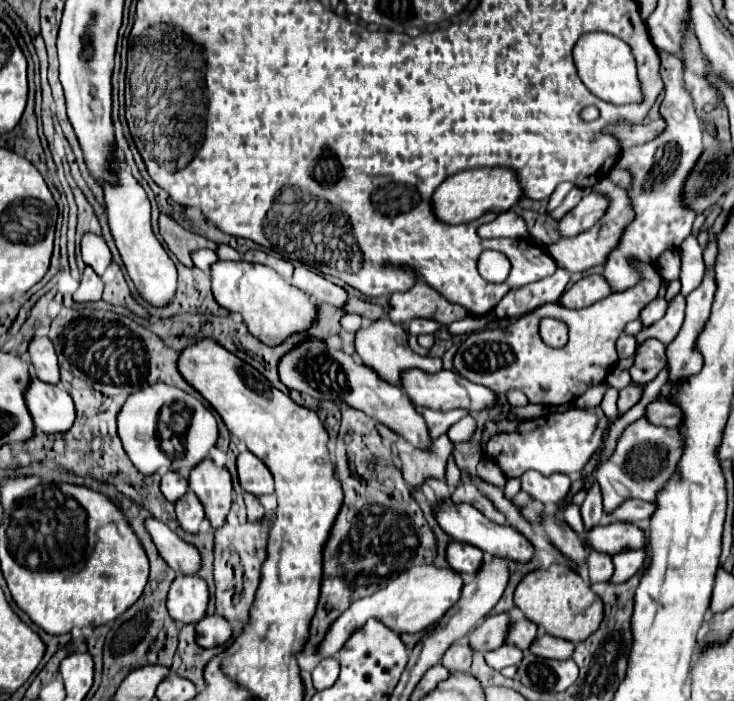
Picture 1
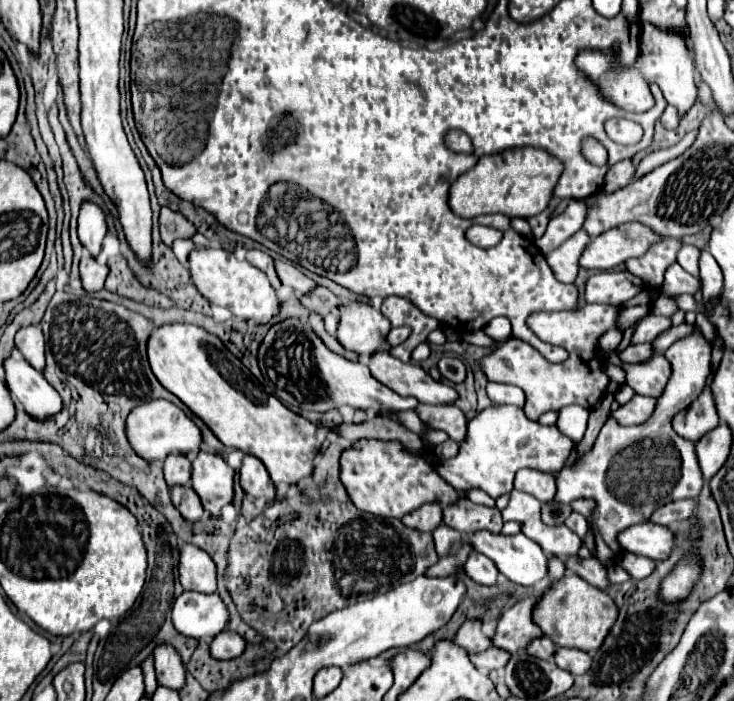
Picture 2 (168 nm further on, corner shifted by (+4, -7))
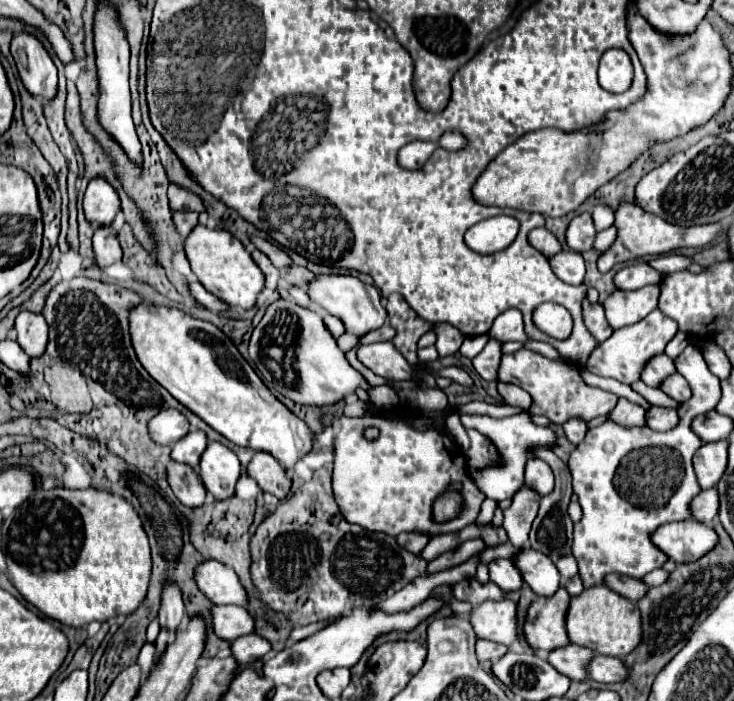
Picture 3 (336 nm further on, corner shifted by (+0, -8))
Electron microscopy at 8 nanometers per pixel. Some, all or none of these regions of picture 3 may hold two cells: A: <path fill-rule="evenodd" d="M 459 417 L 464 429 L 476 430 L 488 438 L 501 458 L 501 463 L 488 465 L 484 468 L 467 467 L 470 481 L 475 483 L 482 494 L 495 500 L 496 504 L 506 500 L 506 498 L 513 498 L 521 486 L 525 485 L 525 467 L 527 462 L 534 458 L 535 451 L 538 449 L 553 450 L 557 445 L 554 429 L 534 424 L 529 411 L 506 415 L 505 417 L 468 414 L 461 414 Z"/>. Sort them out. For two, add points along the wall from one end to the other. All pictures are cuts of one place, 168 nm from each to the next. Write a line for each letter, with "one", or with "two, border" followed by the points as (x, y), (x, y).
A: one

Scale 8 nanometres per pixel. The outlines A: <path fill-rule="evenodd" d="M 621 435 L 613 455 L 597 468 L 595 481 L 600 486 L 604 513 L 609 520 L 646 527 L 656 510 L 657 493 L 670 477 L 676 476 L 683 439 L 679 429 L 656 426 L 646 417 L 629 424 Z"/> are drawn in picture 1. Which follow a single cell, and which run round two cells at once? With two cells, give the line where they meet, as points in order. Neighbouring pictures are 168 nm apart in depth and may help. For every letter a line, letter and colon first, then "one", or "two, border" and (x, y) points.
A: two, border (653, 502), (638, 498), (628, 498), (622, 501), (608, 516)

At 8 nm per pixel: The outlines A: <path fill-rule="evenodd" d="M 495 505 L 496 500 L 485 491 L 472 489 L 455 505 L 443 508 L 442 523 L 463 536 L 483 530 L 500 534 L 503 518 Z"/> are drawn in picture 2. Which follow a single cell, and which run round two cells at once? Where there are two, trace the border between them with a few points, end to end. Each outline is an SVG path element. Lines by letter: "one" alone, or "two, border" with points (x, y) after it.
A: two, border (467, 495), (478, 504), (494, 506)

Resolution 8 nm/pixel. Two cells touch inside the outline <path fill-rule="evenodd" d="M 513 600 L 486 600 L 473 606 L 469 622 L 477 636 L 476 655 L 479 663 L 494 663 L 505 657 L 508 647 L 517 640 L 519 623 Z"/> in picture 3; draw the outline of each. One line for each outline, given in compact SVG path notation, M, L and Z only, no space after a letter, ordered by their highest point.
M486 600L473 606L469 622L477 639L510 647L520 631L516 614L517 605L513 600Z
M477 639L475 649L479 663L494 663L498 659L505 657L509 652L508 647L504 646L504 644L498 644L496 642L481 639Z

